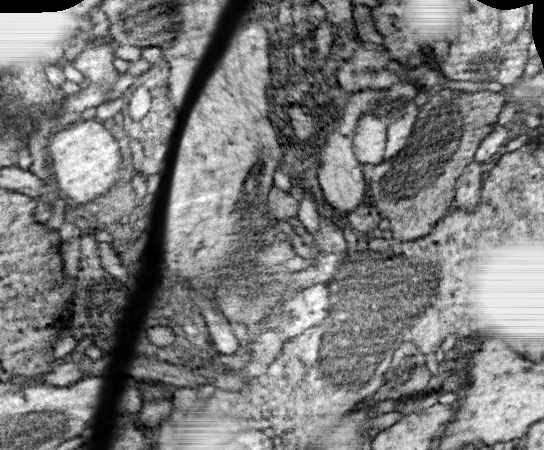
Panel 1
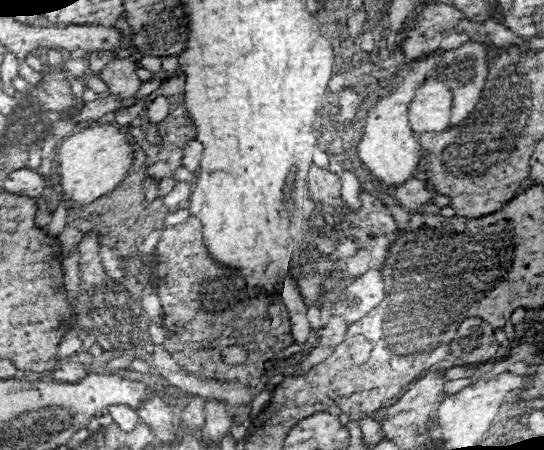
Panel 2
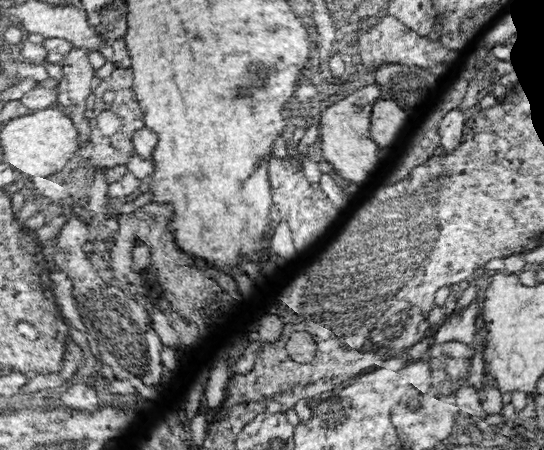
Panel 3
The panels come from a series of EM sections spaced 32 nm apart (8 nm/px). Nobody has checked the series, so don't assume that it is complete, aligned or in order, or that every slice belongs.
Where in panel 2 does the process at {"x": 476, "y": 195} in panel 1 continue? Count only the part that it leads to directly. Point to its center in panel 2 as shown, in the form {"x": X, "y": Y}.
{"x": 543, "y": 164}

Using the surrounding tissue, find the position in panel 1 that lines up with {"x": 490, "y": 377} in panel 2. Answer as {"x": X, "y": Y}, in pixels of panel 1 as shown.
{"x": 423, "y": 410}

